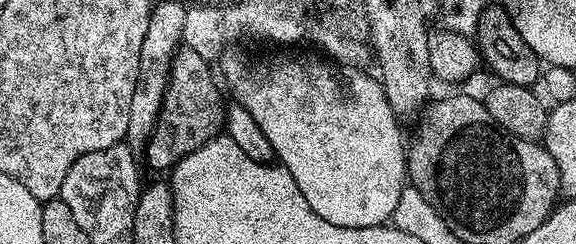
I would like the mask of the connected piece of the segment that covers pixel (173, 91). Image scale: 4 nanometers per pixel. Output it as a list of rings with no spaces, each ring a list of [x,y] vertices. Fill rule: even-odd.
[[[183,47],[177,49],[160,114],[156,116],[154,131],[148,136],[146,154],[148,153],[150,168],[171,170],[187,153],[193,153],[206,142],[221,136],[226,116],[226,100],[224,101],[216,86],[212,68],[206,59],[202,59],[202,55],[198,55],[198,51]]]

